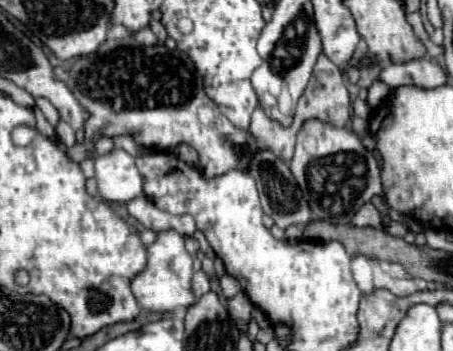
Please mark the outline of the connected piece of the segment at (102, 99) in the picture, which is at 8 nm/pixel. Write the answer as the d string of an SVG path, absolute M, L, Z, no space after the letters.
M132 36L106 40L94 54L82 56L76 60L72 70L68 72L66 84L72 88L80 104L90 112L90 118L84 126L84 142L68 148L68 156L74 162L82 162L86 158L96 158L96 142L100 136L134 136L140 144L150 150L174 150L178 144L190 144L200 156L200 172L206 180L214 176L222 176L230 170L248 172L250 160L260 152L258 140L248 130L240 130L226 116L220 114L214 100L210 100L204 92L202 76L196 72L194 62L182 50L168 50L158 44L152 48L142 46Z

